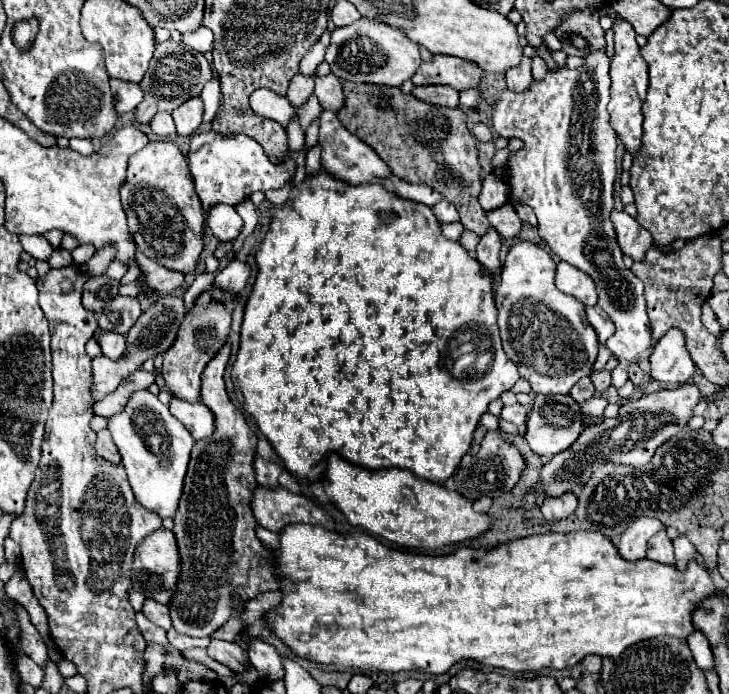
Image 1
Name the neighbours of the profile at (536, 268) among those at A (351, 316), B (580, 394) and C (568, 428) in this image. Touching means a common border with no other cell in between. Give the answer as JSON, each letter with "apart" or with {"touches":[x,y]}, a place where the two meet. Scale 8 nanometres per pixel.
{"A":{"touches":[500,333]},"B":{"touches":[577,381]},"C":{"touches":[550,394]}}

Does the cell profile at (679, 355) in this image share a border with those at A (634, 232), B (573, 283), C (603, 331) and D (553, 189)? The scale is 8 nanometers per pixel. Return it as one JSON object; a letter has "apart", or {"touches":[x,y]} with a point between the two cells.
{"A":"apart","B":"apart","C":"apart","D":{"touches":[653,351]}}

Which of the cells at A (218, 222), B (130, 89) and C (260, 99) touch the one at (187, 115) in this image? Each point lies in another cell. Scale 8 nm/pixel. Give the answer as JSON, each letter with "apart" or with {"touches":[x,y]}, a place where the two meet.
{"A":"apart","B":"apart","C":"apart"}

